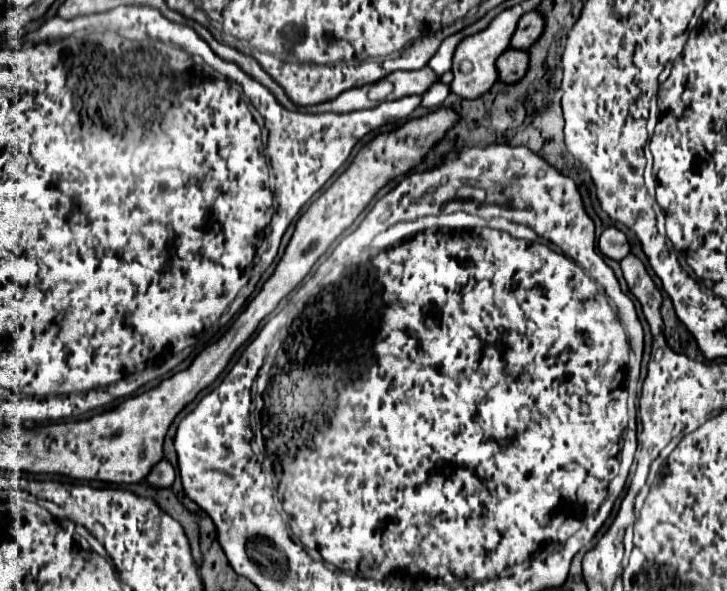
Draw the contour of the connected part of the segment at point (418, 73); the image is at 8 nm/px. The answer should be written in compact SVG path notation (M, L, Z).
M416 69L416 71L400 71L400 73L390 73L386 79L394 83L394 91L386 97L386 101L408 97L408 95L424 95L430 85L434 85L438 75L430 69Z

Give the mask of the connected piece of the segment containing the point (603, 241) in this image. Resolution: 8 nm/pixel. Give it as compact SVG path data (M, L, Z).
M608 227L602 235L600 235L600 241L598 241L598 247L600 251L614 259L614 261L622 261L628 253L630 253L630 245L628 245L628 239L626 235L616 229L616 227Z

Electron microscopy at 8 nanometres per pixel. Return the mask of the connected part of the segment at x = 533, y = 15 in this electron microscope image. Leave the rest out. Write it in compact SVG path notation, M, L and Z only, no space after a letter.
M530 11L520 19L518 29L516 29L516 33L514 33L512 41L510 41L510 47L530 49L530 45L534 41L538 41L542 31L544 31L544 17L538 11Z

